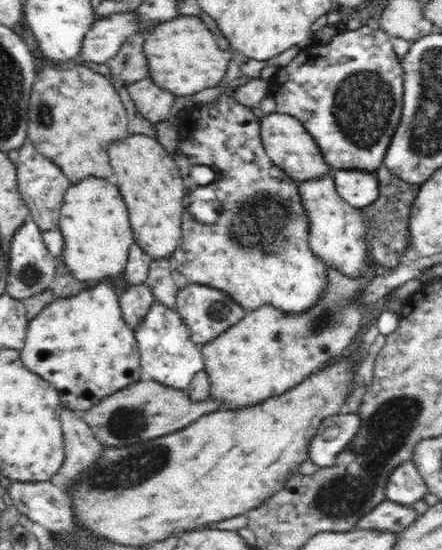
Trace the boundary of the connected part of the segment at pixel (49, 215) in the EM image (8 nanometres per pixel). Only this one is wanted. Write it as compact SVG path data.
M25 143L23 147L18 149L18 159L16 159L16 167L18 167L18 177L20 179L20 194L24 197L24 201L30 210L29 216L39 225L43 231L58 228L60 207L64 201L64 194L71 186L71 181L50 159L46 159L32 145Z

